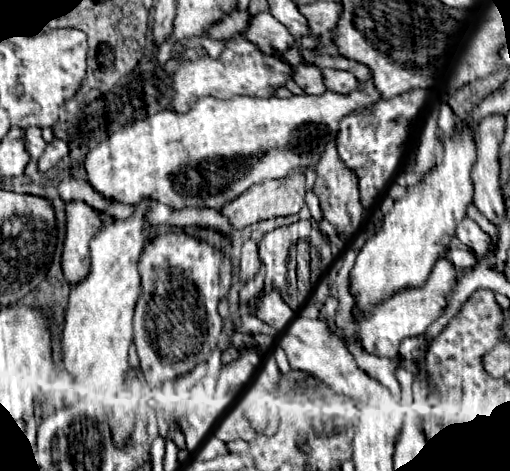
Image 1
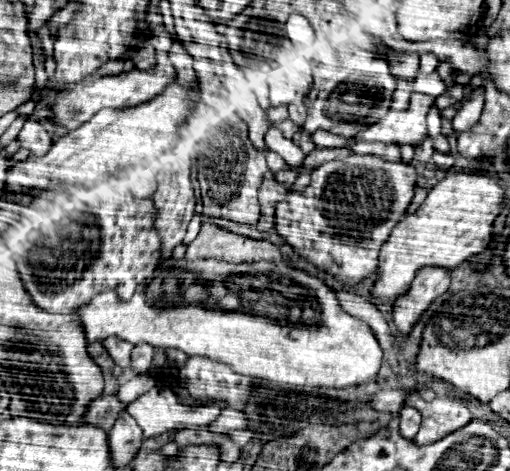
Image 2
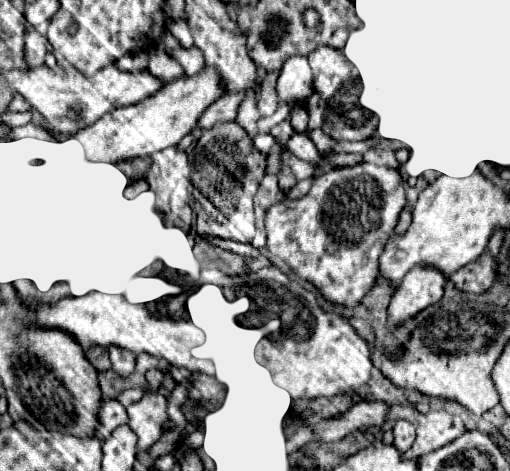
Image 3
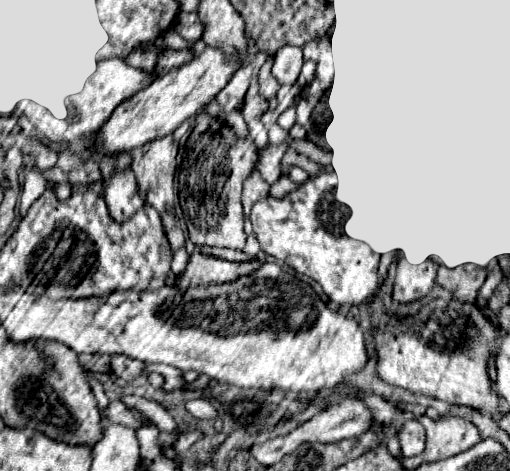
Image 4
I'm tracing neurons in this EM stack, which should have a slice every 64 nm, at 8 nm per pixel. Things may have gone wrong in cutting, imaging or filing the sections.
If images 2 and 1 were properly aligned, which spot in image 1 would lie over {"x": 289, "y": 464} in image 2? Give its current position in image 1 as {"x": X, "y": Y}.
{"x": 118, "y": 44}

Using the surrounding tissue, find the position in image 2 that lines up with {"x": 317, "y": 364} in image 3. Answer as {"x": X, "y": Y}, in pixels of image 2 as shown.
{"x": 321, "y": 354}

